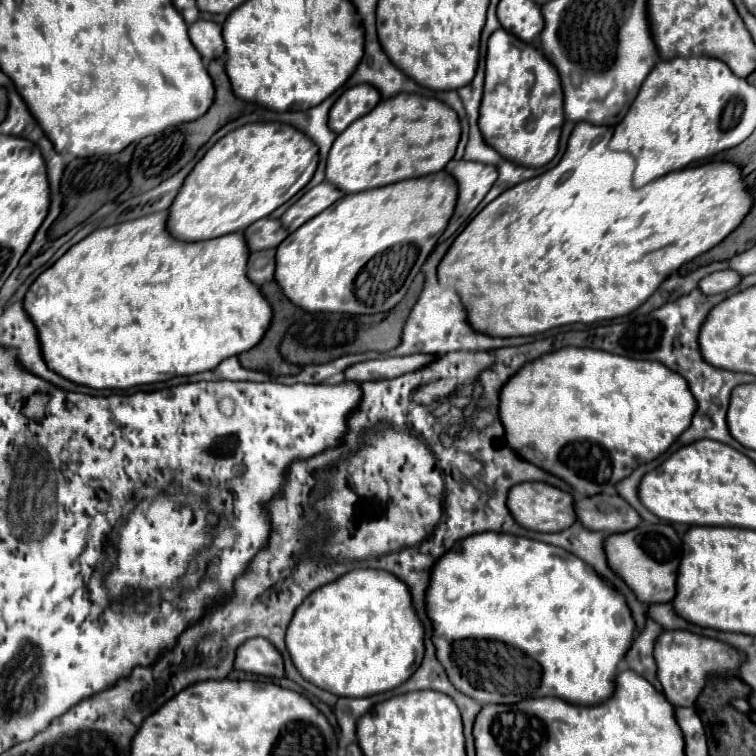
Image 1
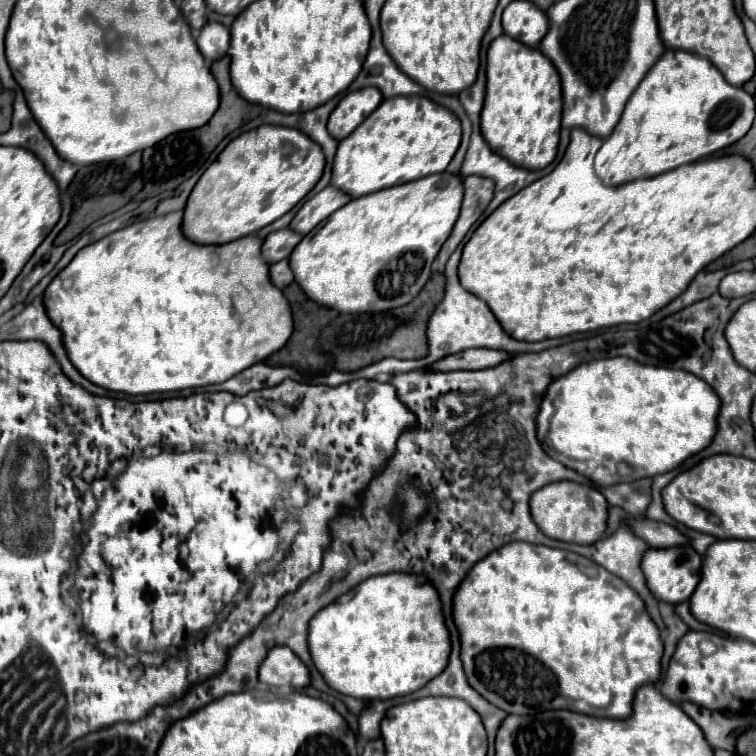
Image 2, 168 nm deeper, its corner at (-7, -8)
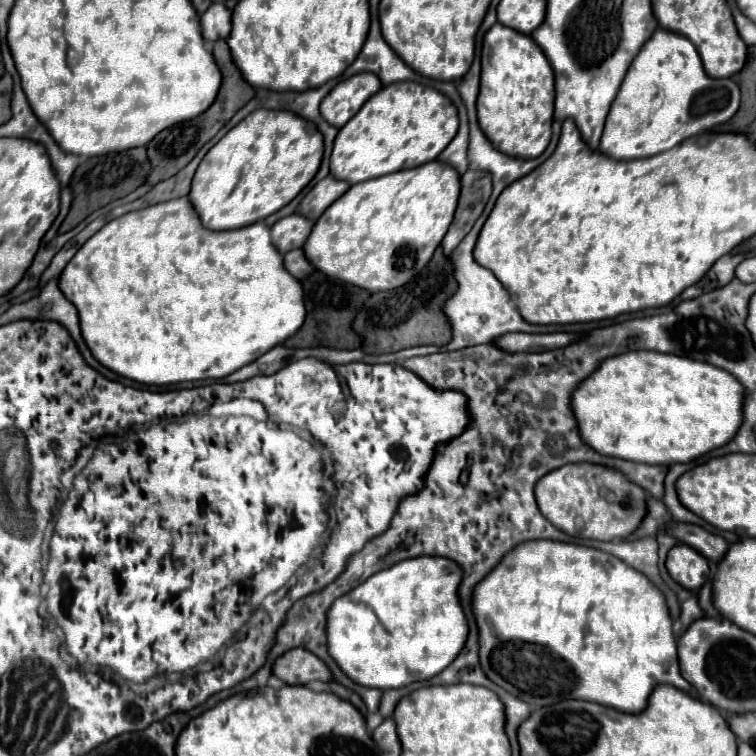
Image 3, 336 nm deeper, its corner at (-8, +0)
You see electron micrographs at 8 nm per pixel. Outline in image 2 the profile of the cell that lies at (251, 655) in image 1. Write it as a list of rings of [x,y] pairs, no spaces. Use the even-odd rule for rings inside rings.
[[[279,647],[271,649],[267,661],[259,667],[259,681],[273,687],[293,685],[297,689],[303,689],[309,685],[311,673],[289,647]]]

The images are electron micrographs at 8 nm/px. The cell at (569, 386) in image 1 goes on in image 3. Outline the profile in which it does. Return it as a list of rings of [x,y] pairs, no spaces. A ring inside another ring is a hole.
[[[630,351],[602,361],[592,377],[580,381],[578,389],[572,391],[572,413],[576,417],[580,439],[584,439],[584,443],[596,453],[634,463],[674,465],[688,463],[728,443],[742,423],[742,399],[744,387],[728,371],[678,355]]]

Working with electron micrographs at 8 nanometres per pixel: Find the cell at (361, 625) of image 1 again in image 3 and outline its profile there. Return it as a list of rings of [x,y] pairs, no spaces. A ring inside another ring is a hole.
[[[416,557],[374,573],[328,609],[328,653],[332,653],[332,659],[354,683],[364,687],[384,691],[432,679],[456,659],[466,643],[468,623],[458,603],[460,571],[462,569],[454,561],[444,557]]]

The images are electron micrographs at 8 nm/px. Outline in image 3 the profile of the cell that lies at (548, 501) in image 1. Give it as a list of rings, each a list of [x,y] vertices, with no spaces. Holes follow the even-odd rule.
[[[572,463],[554,469],[536,483],[534,495],[540,513],[544,513],[556,529],[582,539],[622,539],[640,525],[646,513],[646,493],[642,487],[630,483],[618,471],[590,463]]]

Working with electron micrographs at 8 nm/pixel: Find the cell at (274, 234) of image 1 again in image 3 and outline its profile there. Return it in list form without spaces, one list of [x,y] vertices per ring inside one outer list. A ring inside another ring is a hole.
[[[296,213],[288,215],[272,227],[272,245],[280,253],[288,253],[292,249],[298,249],[298,247],[302,247],[302,243],[310,235],[312,225],[314,225],[314,221],[310,221],[306,217],[300,217]]]

